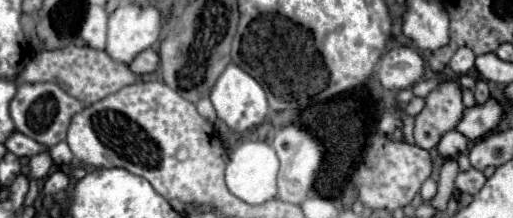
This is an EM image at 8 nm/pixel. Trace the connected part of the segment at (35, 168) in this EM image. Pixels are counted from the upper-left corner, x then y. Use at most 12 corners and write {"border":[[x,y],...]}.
{"border":[[41,151],[31,157],[29,167],[35,179],[47,177],[53,169],[51,155]]}

